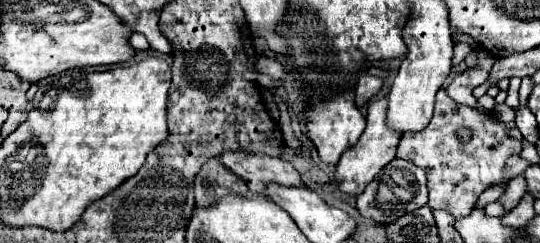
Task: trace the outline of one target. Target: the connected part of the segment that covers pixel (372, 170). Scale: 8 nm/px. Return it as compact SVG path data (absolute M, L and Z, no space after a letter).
M379 99L379 101L373 101L369 103L369 109L367 109L367 127L363 131L363 135L359 137L359 141L341 155L337 167L335 167L335 177L331 179L333 183L337 183L339 191L347 193L347 195L361 195L363 189L375 179L375 175L391 161L395 159L395 149L397 149L397 143L399 143L399 133L391 131L385 123L385 111L387 111L387 99Z

